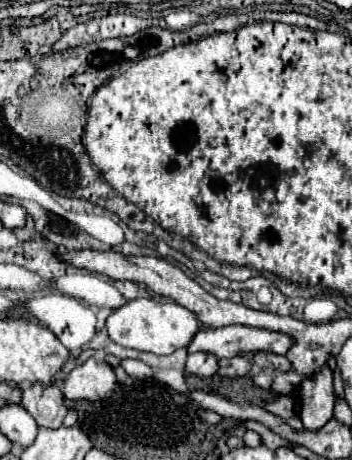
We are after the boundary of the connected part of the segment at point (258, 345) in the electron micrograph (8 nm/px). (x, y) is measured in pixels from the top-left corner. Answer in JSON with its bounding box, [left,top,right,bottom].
[189,324,295,358]

